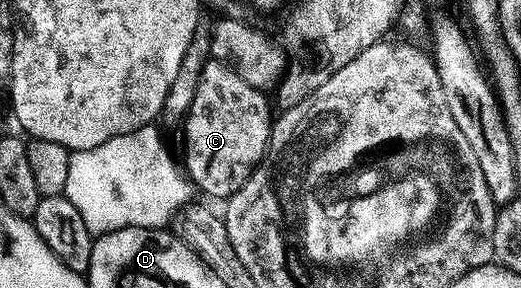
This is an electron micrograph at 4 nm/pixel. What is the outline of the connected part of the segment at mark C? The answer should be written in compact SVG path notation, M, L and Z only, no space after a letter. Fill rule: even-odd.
M204 62L193 101L181 123L185 175L198 190L200 187L205 194L226 201L249 181L255 166L267 152L271 136L272 104L269 99L267 104L267 99L264 92L241 81L241 77L224 63Z

